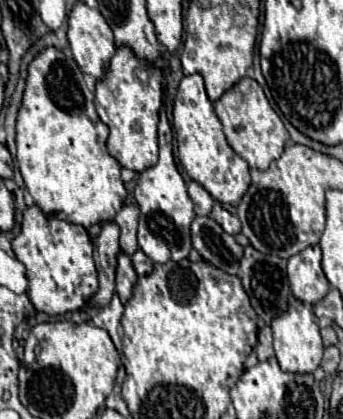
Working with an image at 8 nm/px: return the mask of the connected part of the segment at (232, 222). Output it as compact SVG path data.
M215 203L215 205L213 205L213 211L211 211L209 217L215 219L215 221L223 227L225 233L229 233L229 235L237 235L237 233L241 233L241 223L239 223L237 213L231 211L231 209L227 209L225 205Z

